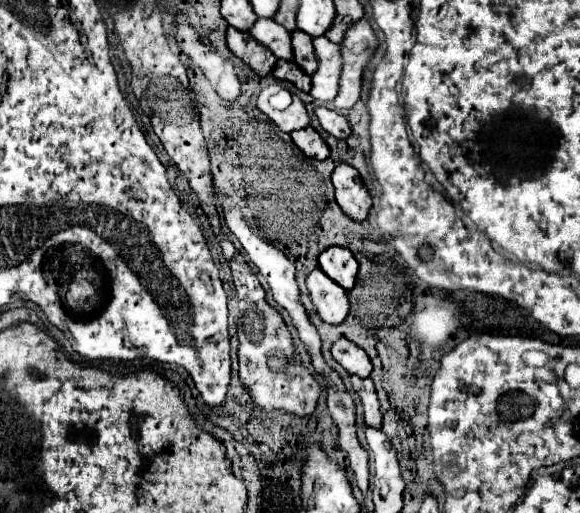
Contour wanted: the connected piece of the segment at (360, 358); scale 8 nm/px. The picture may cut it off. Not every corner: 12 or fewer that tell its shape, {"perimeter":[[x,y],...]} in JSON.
{"perimeter":[[348,339],[332,345],[332,355],[350,375],[368,377],[366,351]]}

